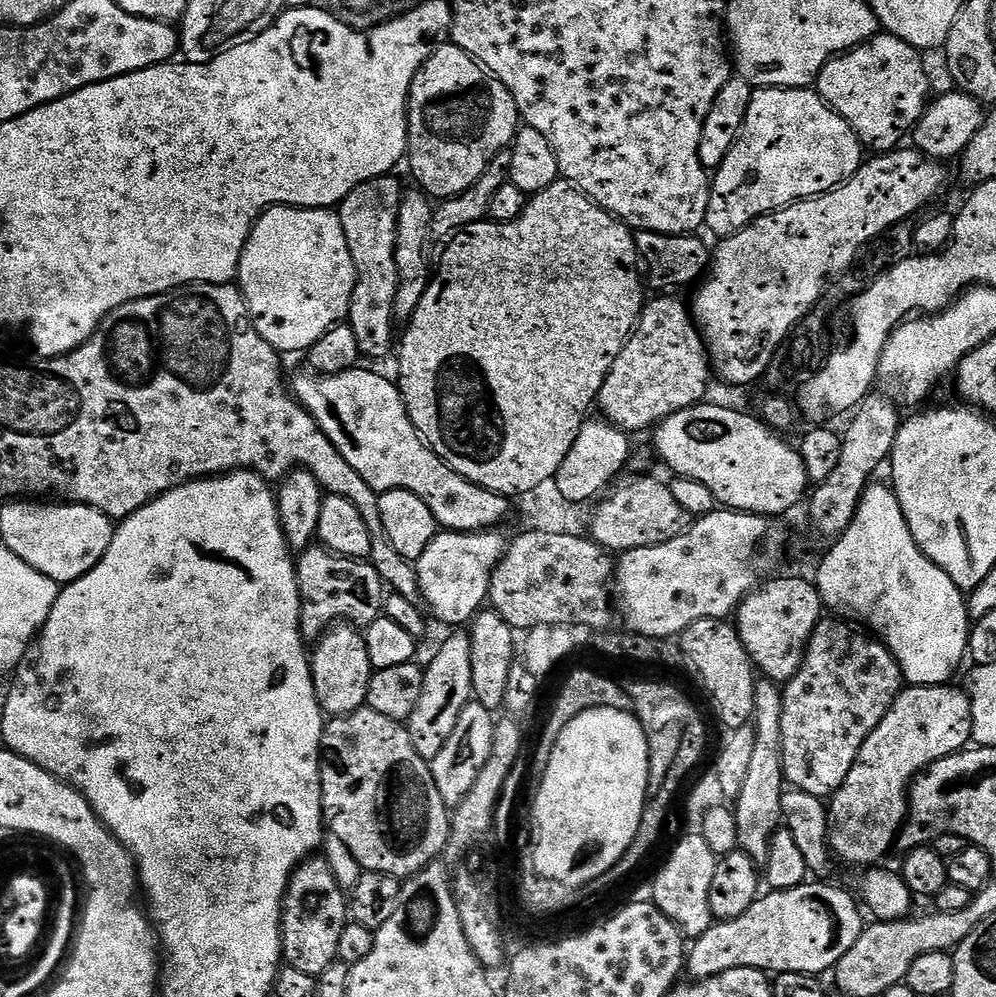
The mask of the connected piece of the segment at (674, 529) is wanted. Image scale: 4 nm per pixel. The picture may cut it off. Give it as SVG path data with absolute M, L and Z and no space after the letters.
M640 474L632 479L636 480L622 485L613 496L605 495L595 505L596 513L592 516L591 539L613 554L670 542L670 538L678 538L678 534L687 530L690 523L688 512L682 510L667 483L655 480L652 474Z

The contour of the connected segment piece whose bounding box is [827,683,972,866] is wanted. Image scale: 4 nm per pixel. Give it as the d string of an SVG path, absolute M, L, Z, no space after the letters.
M951 683L905 687L896 697L894 706L890 706L886 718L882 718L866 742L862 742L862 750L858 750L858 758L854 758L854 766L850 766L850 774L846 774L846 782L842 782L827 805L828 842L839 859L841 856L848 864L864 864L860 866L879 865L883 861L880 859L891 848L893 850L908 818L908 790L912 781L934 762L969 747L972 740L972 700L963 687L952 687Z

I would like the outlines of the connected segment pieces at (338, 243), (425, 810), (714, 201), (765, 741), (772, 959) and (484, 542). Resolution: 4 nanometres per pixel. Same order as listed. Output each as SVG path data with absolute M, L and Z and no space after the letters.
M277 206L266 209L256 220L256 224L252 228L252 233L248 239L248 244L242 250L238 273L238 287L244 294L244 300L248 304L248 313L251 314L254 326L261 338L266 342L270 342L270 346L274 346L277 352L281 354L287 354L287 352L307 353L308 349L314 346L314 342L318 342L318 338L322 338L322 334L330 331L334 325L347 321L350 302L356 289L354 258L350 258L350 246L346 246L346 234L342 234L342 222L339 215L335 211L326 208L289 208L287 206Z
M367 706L354 710L345 716L331 717L324 725L324 733L320 743L320 777L322 778L324 823L327 831L331 835L333 832L340 839L341 846L361 864L359 867L363 871L394 874L401 878L407 878L413 876L418 870L422 870L427 864L439 861L445 855L448 847L448 835L452 833L450 810L446 806L446 802L442 802L442 794L438 794L438 786L434 786L431 763L423 760L418 754L418 750L414 750L414 742L410 742L410 734L401 721L386 718L386 714L378 714L378 710Z
M811 87L755 89L736 145L711 177L708 213L704 219L707 231L712 231L716 238L733 236L767 212L777 212L779 208L795 204L797 200L821 196L839 184L848 183L865 159L865 149L854 130L823 100L819 92Z
M764 678L754 690L754 755L750 757L750 766L746 769L746 778L742 781L742 794L734 802L736 821L738 822L739 851L745 852L754 863L763 866L768 857L770 842L776 829L781 827L782 794L786 790L784 767L782 766L782 698L781 685L773 684Z
M805 882L794 890L769 891L742 918L713 922L687 949L687 975L697 981L735 968L756 968L769 974L797 972L819 977L827 968L835 969L842 954L858 942L866 920L860 917L862 908L853 893L852 897L846 889L824 883L828 882Z
M500 530L437 531L430 546L426 546L426 554L414 561L418 586L424 595L427 611L432 611L444 624L467 625L485 607L492 572L504 557L505 547L506 536L504 540Z

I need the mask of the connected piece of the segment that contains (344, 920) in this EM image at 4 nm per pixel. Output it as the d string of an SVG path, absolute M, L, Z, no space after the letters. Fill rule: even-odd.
M316 859L305 860L292 871L280 915L280 933L283 963L318 978L338 958L338 942L342 942L342 930L350 923L350 917L345 889L340 889L331 866Z

